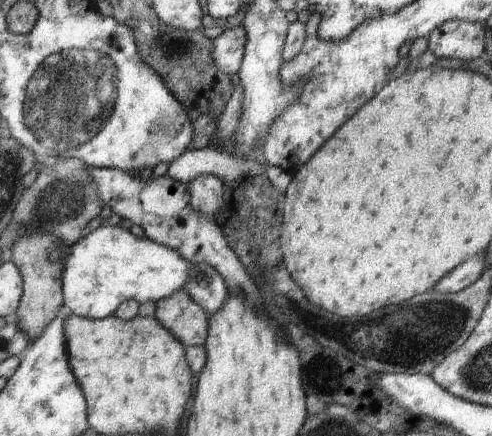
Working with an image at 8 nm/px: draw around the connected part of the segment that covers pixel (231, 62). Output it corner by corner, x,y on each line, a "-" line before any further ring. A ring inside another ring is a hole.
243,26
224,29
212,42
212,56
217,67
227,75
237,73
245,53
246,33

